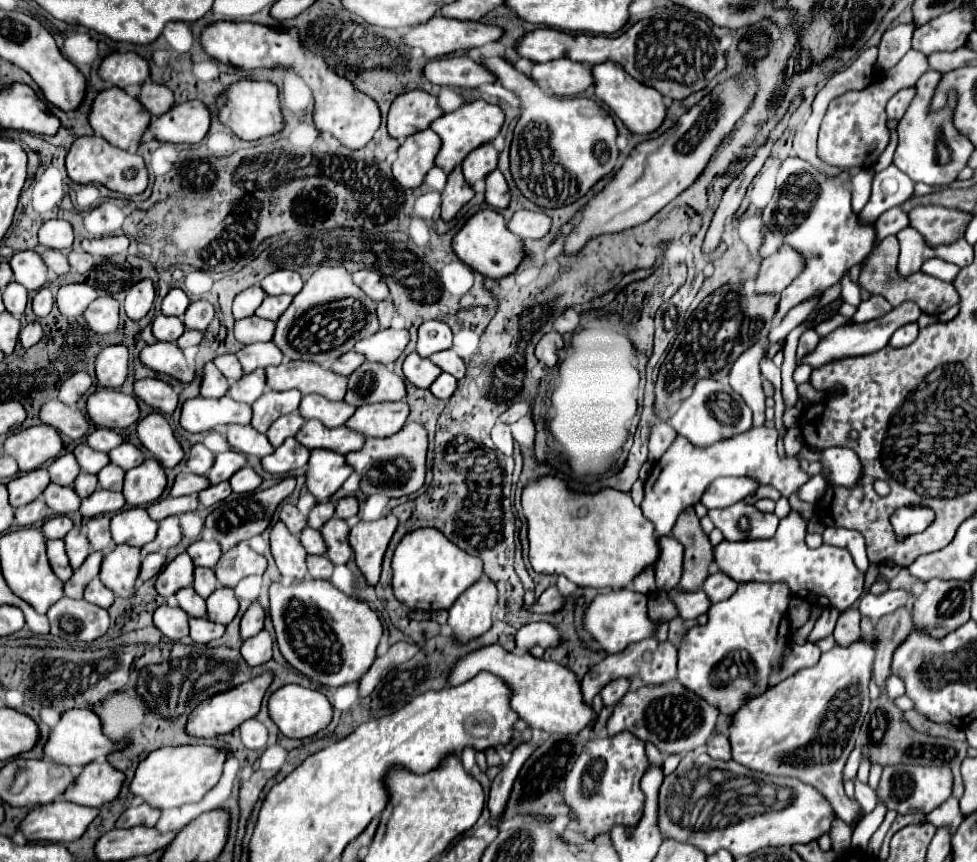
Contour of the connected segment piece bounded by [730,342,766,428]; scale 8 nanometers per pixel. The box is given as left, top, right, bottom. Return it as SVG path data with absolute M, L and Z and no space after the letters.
M758 342L756 346L748 348L732 366L730 370L730 386L744 398L744 402L750 406L750 410L754 412L752 418L752 426L764 426L766 418L764 418L764 392L762 392L762 376L760 376L760 368L758 362L762 358L762 344Z

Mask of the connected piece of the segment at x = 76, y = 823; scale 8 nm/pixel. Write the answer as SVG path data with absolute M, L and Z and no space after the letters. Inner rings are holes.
M58 800L46 806L40 806L38 810L32 810L20 824L20 832L26 836L28 842L74 842L78 840L86 828L92 824L92 820L100 814L98 808L88 808L80 804L72 804L66 800Z

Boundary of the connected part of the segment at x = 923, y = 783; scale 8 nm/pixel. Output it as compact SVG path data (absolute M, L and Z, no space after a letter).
M884 766L882 778L876 790L876 796L888 810L896 810L898 814L912 814L922 812L930 814L934 808L938 808L946 798L952 794L952 772L944 766Z

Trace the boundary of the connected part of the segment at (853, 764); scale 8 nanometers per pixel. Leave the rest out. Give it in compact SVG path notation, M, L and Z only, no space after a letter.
M856 746L848 756L848 762L846 762L846 768L844 768L844 780L850 780L850 778L856 776L858 764L860 764L860 746Z

